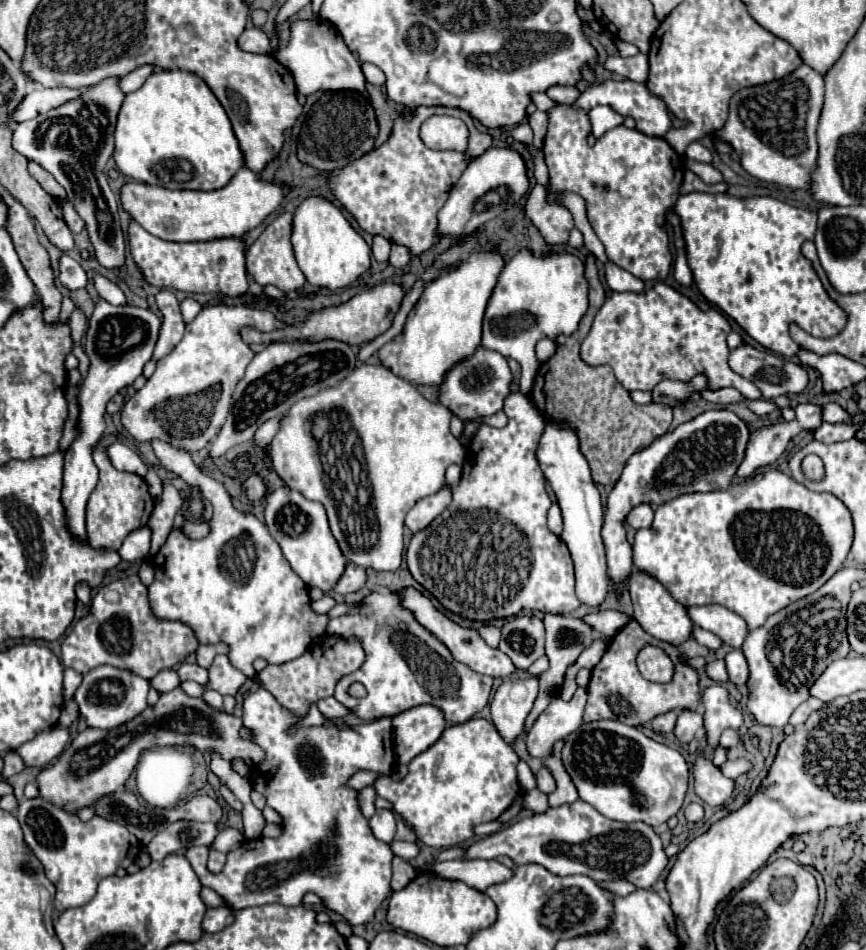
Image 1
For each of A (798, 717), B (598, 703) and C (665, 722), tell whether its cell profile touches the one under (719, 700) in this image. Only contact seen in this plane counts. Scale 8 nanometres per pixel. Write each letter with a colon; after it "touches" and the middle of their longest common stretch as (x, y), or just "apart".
A: apart
B: touches (700, 699)
C: apart

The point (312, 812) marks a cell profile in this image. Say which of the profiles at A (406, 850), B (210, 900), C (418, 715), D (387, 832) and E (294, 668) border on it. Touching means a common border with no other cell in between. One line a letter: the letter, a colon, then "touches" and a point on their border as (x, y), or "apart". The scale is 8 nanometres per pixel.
A: touches (391, 849)
B: touches (217, 895)
C: touches (393, 740)
D: touches (373, 834)
E: touches (279, 702)

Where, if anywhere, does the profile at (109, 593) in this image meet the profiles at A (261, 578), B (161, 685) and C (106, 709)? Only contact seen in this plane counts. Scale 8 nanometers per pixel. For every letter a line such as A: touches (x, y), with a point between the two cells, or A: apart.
A: touches (169, 620)
B: touches (160, 671)
C: touches (117, 667)

